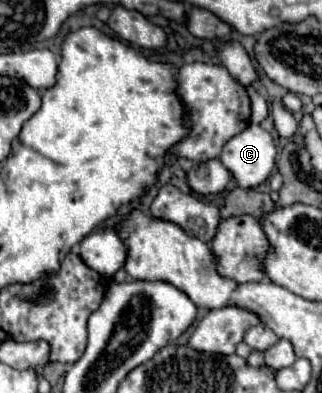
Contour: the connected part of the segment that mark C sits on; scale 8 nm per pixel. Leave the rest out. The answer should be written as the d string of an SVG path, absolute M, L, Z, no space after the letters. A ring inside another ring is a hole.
M249 124L223 146L221 164L229 170L239 188L255 188L271 176L275 152L271 134L257 124Z

